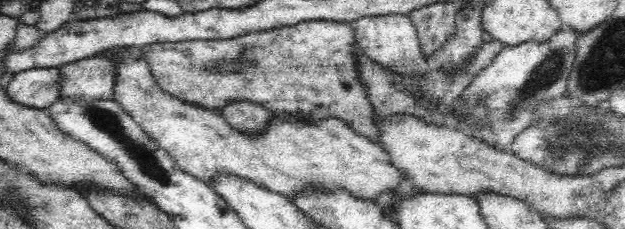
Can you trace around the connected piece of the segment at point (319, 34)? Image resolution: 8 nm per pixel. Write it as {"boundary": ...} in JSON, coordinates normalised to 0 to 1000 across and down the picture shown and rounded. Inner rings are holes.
{"boundary":[[[483,87],[477,105],[397,144],[365,175],[302,175],[283,188],[250,188],[229,201],[234,271],[242,297],[253,380],[298,450],[352,485],[370,441],[400,437],[427,472],[435,498],[467,502],[467,511],[539,511],[554,533],[565,576],[605,624],[605,568],[597,511],[598,472],[578,358],[570,345],[568,262],[570,157],[565,96],[534,87]],[[386,245],[395,262],[382,319],[352,319],[342,279],[349,262],[374,262]]]}

